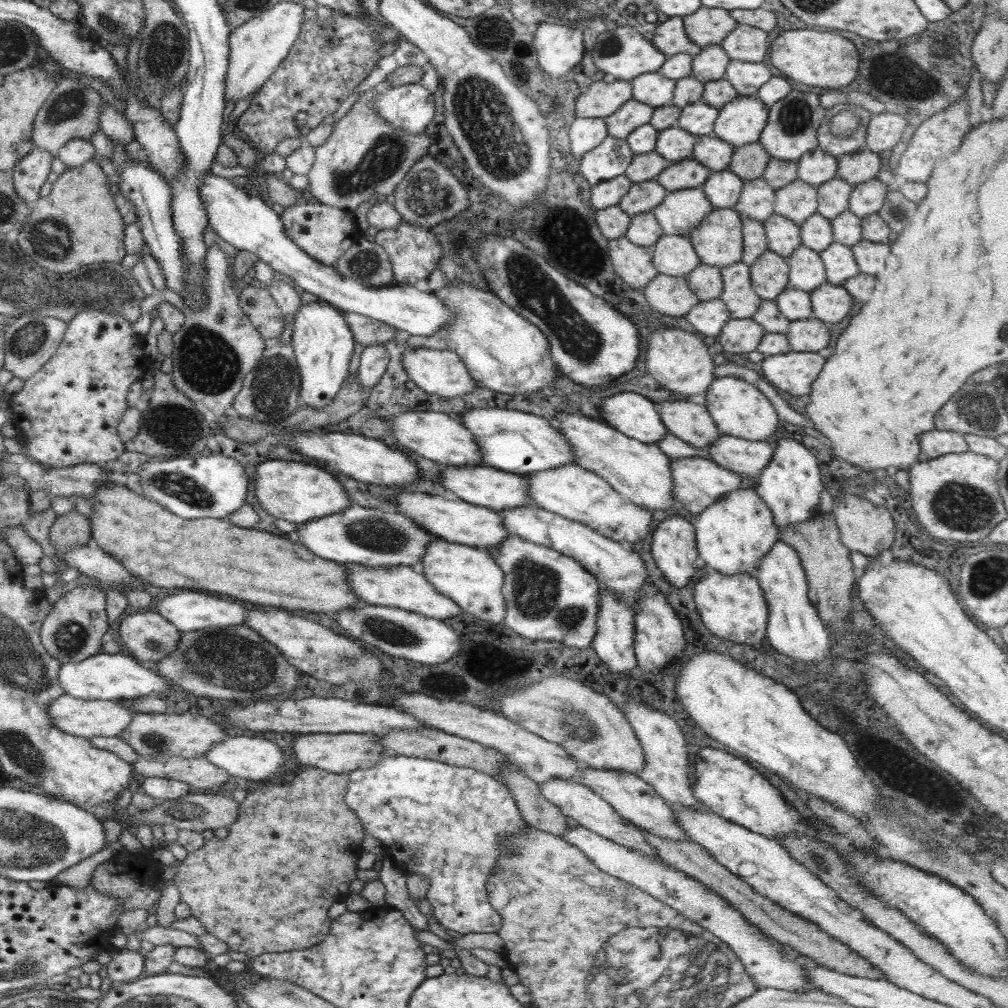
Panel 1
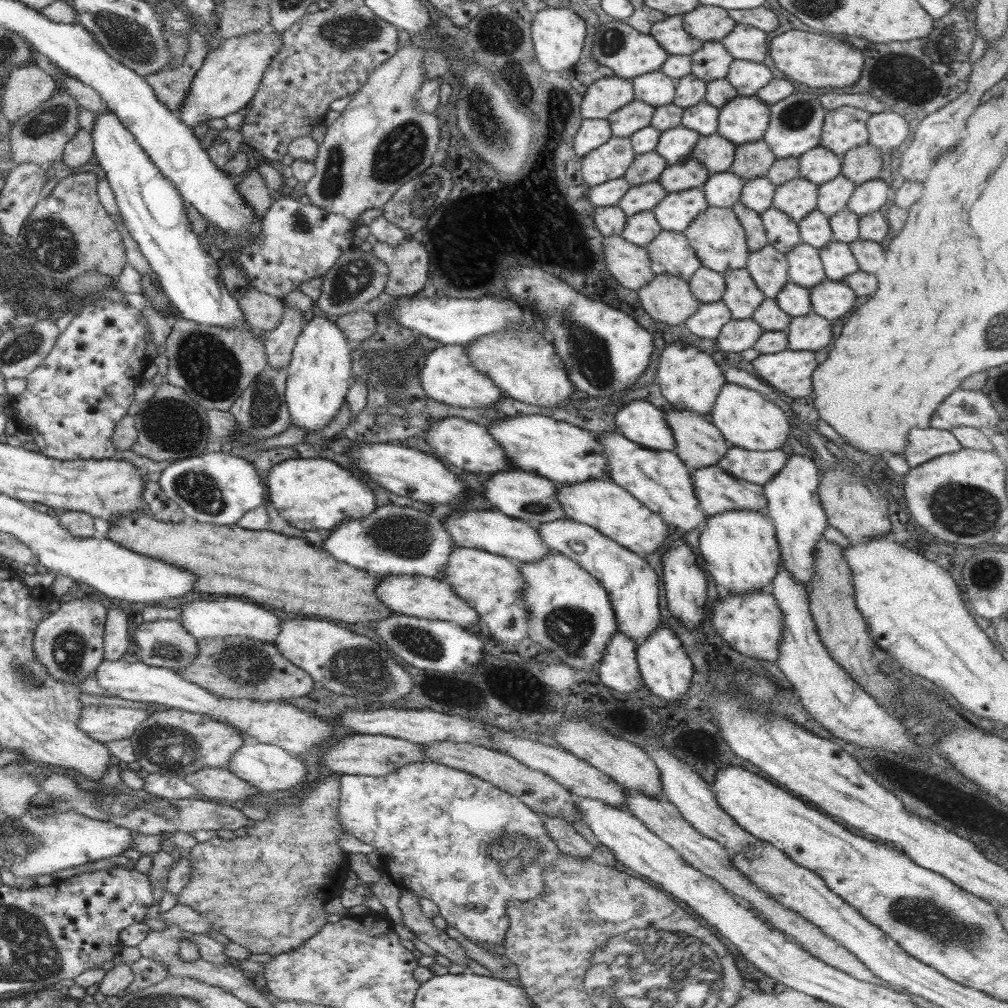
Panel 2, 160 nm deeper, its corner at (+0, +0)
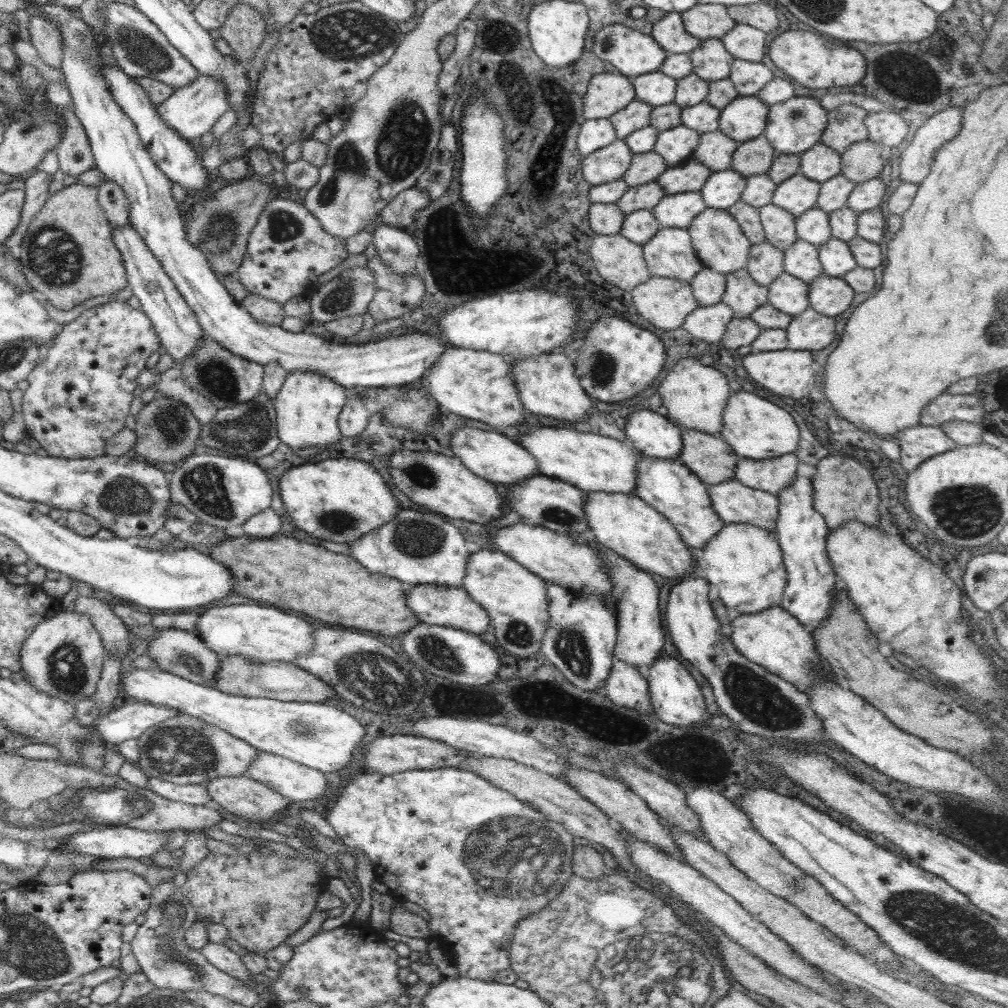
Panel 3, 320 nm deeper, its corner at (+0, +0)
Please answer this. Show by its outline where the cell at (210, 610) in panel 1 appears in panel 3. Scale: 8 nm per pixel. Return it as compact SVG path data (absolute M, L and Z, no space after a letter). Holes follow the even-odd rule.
M236 604L236 606L214 606L200 614L196 623L198 638L218 657L242 655L256 663L294 663L314 647L314 621L304 622L298 616L264 606Z

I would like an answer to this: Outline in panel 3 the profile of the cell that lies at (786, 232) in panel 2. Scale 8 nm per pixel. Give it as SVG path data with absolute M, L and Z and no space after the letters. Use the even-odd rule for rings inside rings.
M768 204L758 209L759 219L765 232L765 240L776 248L784 250L797 239L795 216L784 208Z

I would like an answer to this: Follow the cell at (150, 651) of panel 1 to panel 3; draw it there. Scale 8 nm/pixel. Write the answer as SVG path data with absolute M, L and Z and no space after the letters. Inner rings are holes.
M174 628L162 629L162 631L158 631L158 637L148 643L148 653L145 654L161 670L174 673L186 680L196 682L196 684L214 687L218 667L220 667L220 659L196 635Z

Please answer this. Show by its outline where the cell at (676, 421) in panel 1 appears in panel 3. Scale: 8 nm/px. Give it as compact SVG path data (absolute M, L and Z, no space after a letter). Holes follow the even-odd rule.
M682 428L683 442L679 459L707 486L734 478L740 458L719 435Z

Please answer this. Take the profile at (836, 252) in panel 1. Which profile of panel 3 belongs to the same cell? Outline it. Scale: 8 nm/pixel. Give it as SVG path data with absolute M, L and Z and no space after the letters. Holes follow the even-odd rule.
M832 237L816 247L823 272L827 275L843 279L847 272L857 267L850 247L843 240Z

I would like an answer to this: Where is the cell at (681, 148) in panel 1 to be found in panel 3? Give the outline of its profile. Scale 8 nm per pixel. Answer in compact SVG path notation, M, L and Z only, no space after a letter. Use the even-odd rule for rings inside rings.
M682 124L658 133L653 152L656 152L668 167L680 165L692 158L698 147L700 133Z

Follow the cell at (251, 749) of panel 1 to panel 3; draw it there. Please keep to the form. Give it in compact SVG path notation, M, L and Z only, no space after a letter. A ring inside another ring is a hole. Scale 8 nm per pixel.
M258 751L246 776L294 802L326 798L328 783L322 772L271 752Z

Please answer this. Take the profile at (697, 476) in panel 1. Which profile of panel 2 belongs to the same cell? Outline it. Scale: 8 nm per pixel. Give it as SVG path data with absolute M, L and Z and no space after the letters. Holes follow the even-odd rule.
M719 464L696 468L690 472L690 478L693 480L699 507L707 517L716 516L729 510L751 510L752 512L766 513L768 501L764 494L764 487L731 475Z

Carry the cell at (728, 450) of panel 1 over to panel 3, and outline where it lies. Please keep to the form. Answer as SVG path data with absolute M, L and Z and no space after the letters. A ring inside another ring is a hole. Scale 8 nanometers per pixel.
M793 453L766 460L740 458L737 462L734 479L750 488L777 495L788 488L796 478L798 457Z

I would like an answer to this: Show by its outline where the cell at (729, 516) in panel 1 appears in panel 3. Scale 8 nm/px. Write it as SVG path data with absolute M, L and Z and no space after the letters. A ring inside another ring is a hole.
M726 522L722 530L698 552L698 572L718 590L718 598L724 606L735 608L739 614L756 614L780 604L788 582L788 572L783 563L783 552L770 530L762 530L753 524Z

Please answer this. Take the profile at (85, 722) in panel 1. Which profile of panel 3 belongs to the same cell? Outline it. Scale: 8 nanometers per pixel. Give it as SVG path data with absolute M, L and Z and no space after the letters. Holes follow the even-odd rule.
M127 701L122 708L102 713L97 729L105 744L113 747L130 738L138 738L148 728L174 718L179 713L172 708Z

